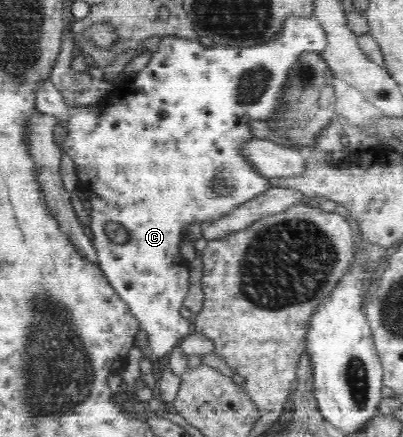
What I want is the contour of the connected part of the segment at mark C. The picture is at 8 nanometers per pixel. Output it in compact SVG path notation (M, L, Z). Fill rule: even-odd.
M287 16L283 26L267 41L263 41L257 45L223 45L210 44L204 41L192 41L186 37L174 36L171 33L165 36L159 36L159 44L155 44L155 52L151 52L150 60L147 64L143 64L143 68L139 68L139 72L131 72L131 76L127 76L114 87L109 98L105 99L96 108L90 112L80 112L79 108L69 107L64 101L63 95L50 79L44 79L37 82L34 89L35 107L43 114L55 115L58 118L58 124L67 128L67 135L63 144L63 149L67 156L75 163L78 182L83 186L83 192L91 204L89 228L91 228L91 242L98 254L98 267L102 270L109 284L115 289L117 295L127 303L128 310L139 323L140 330L143 330L146 336L146 347L141 349L143 358L150 359L152 363L159 360L167 352L173 350L174 346L178 346L180 341L189 336L189 320L181 317L182 302L185 300L189 290L190 274L187 264L183 264L183 256L179 253L179 242L184 232L190 232L193 236L197 235L200 224L207 222L217 222L221 218L225 218L227 214L231 214L239 206L247 204L251 199L257 198L261 194L265 194L275 182L266 176L261 176L255 172L251 163L239 153L238 148L244 145L248 140L263 140L266 129L269 129L269 120L273 120L273 116L277 114L277 110L283 108L283 90L289 82L289 74L295 62L299 60L299 56L306 52L323 52L327 48L327 33L320 26L315 18L305 18L299 16ZM107 222L117 222L124 226L129 233L129 240L122 244L115 243L107 237L105 226Z

